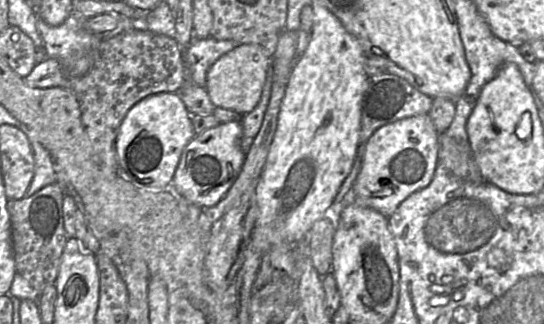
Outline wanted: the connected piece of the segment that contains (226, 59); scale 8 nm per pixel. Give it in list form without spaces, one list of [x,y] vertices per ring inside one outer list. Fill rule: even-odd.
[[[241,44],[221,56],[208,70],[205,89],[217,108],[231,109],[240,115],[252,111],[260,101],[270,58],[255,44]]]

